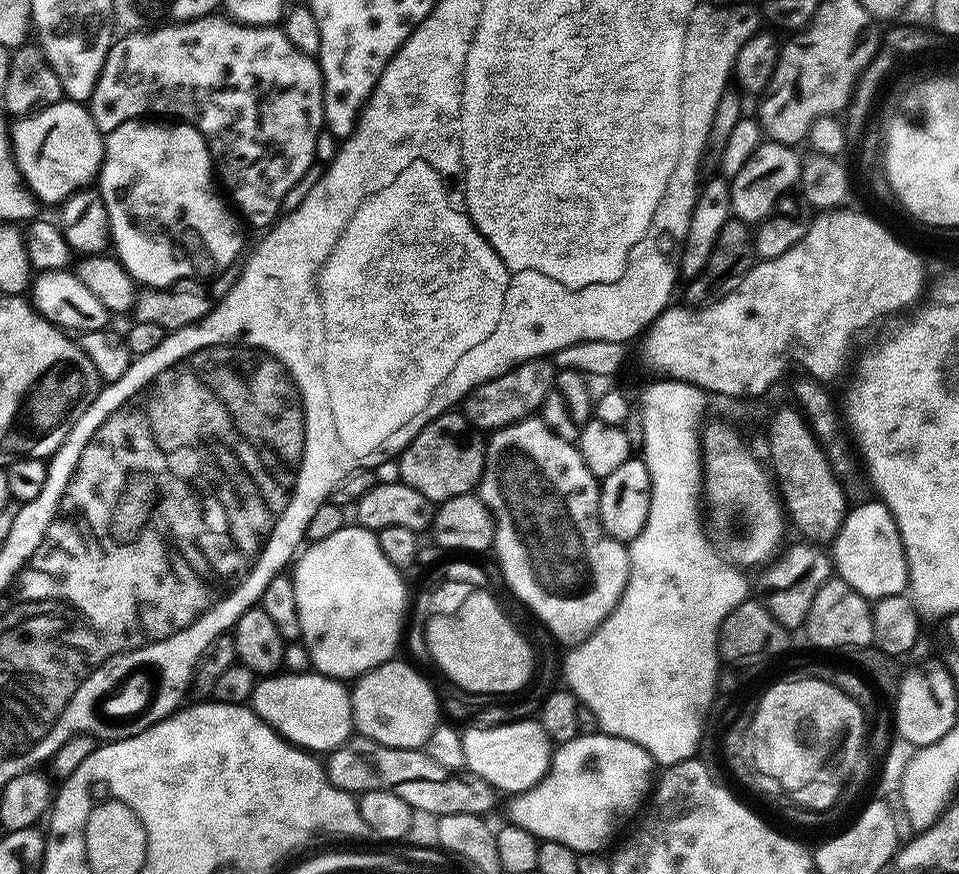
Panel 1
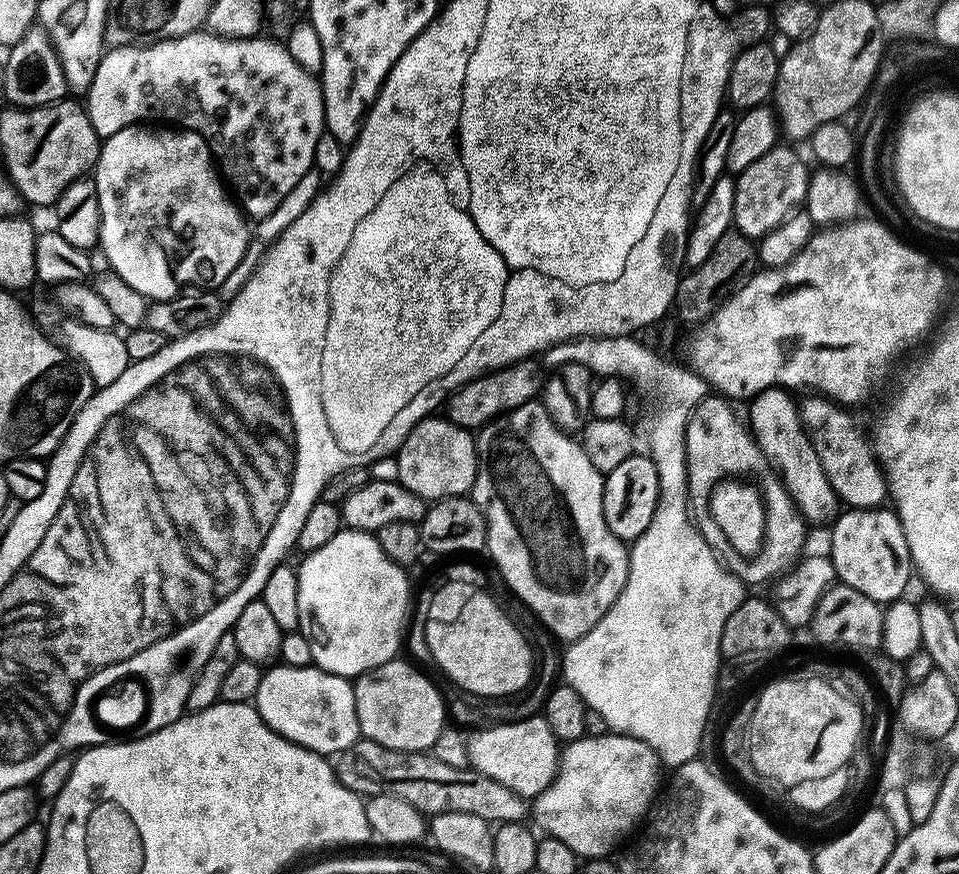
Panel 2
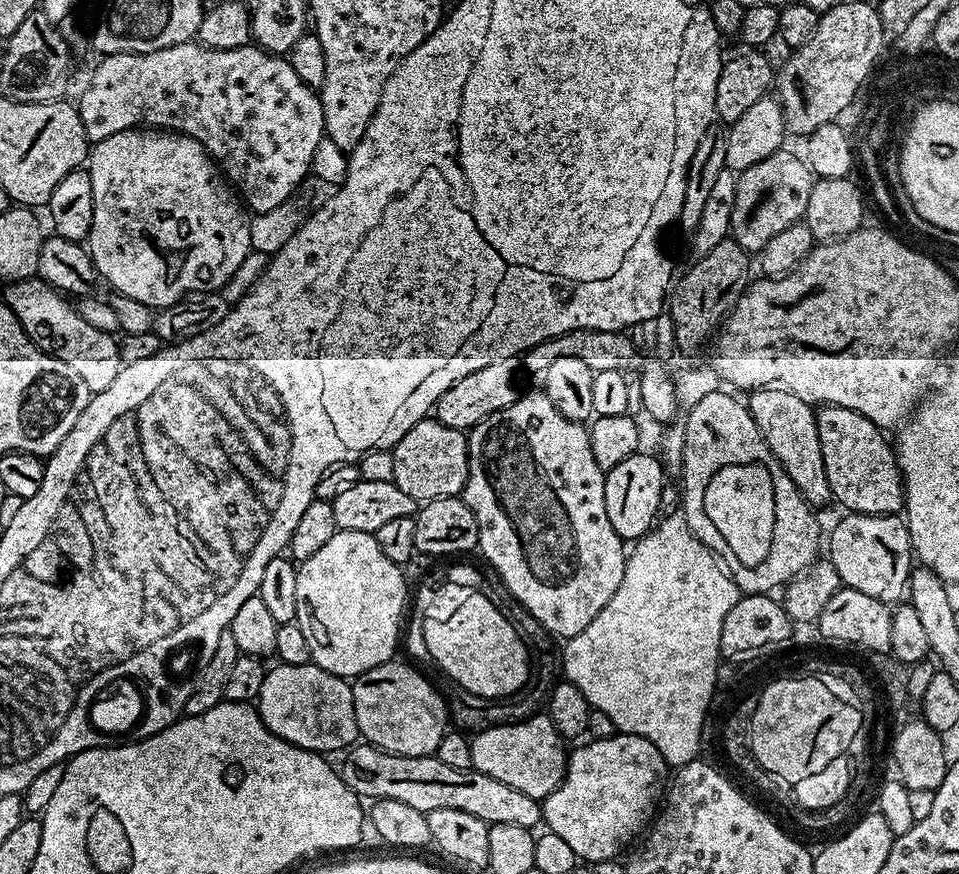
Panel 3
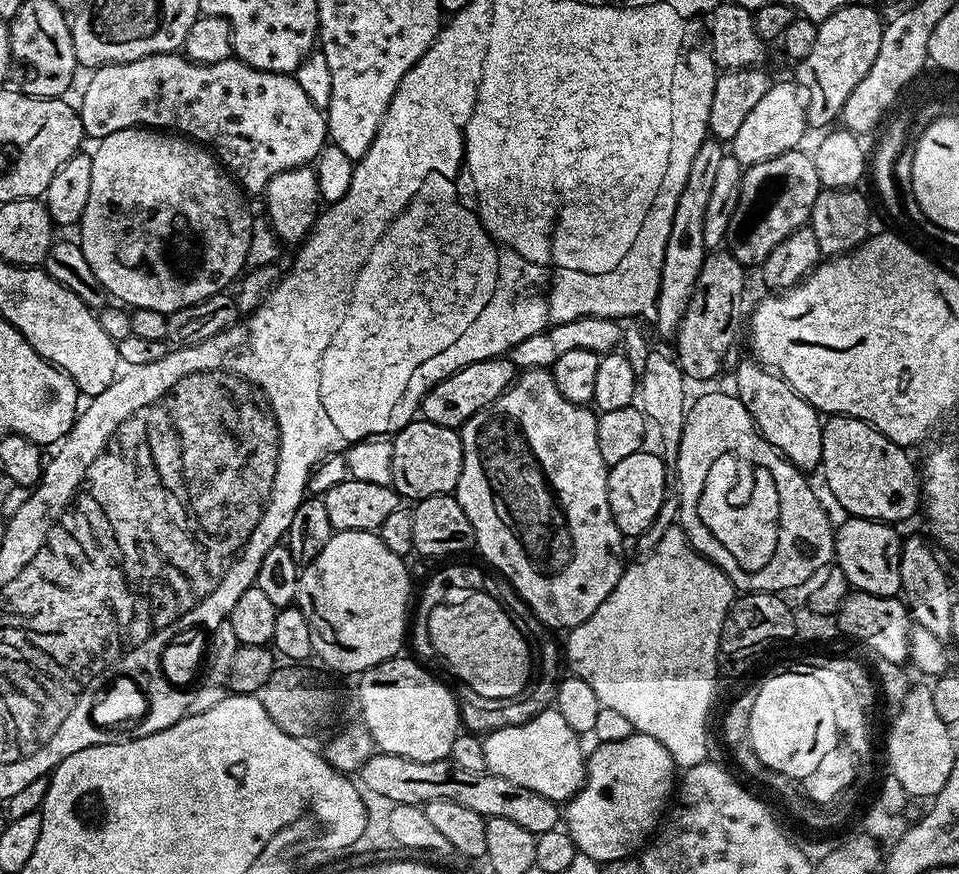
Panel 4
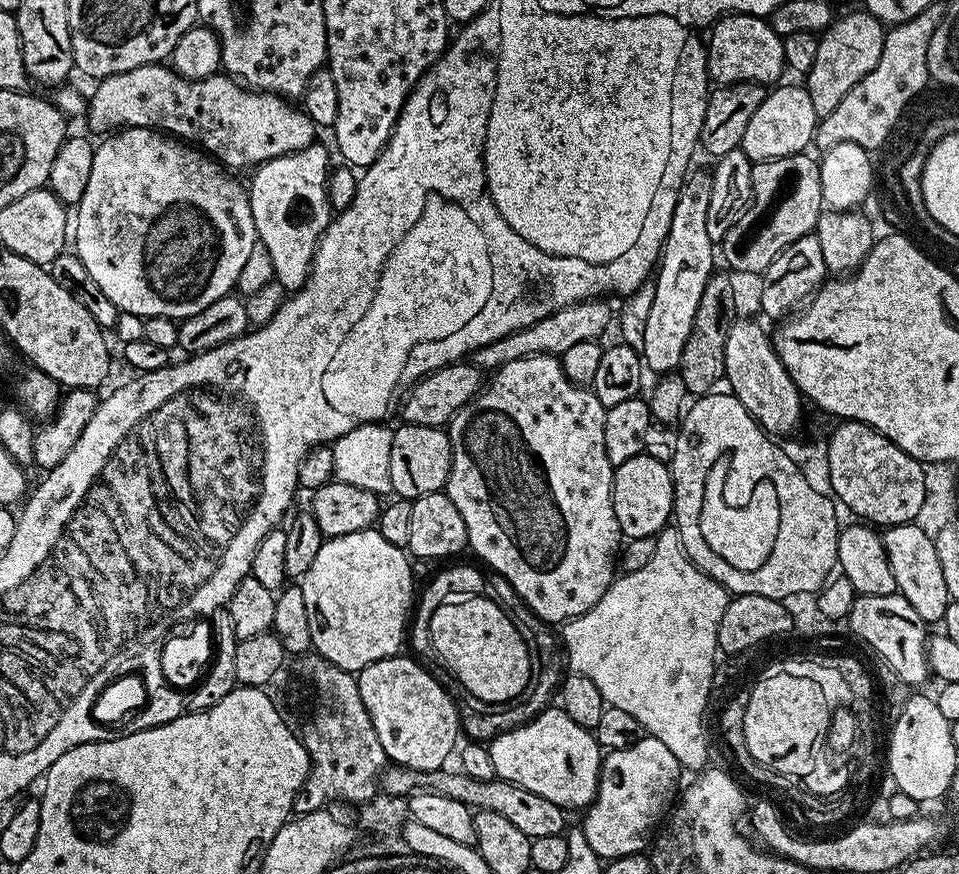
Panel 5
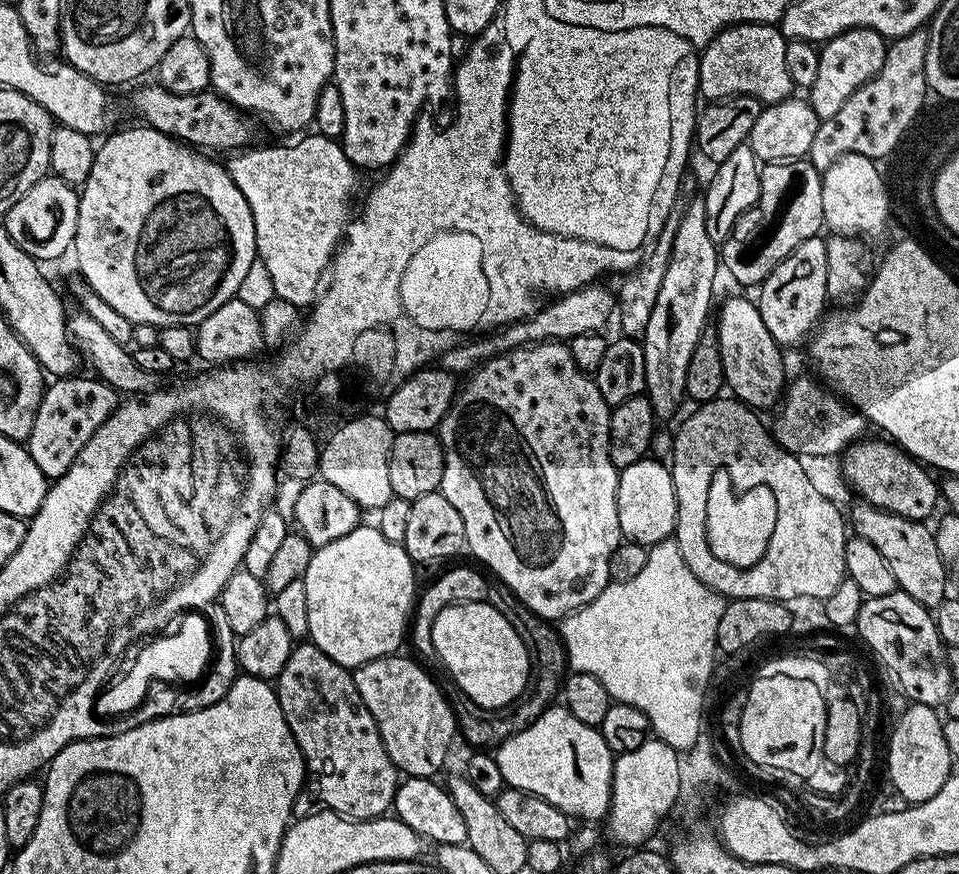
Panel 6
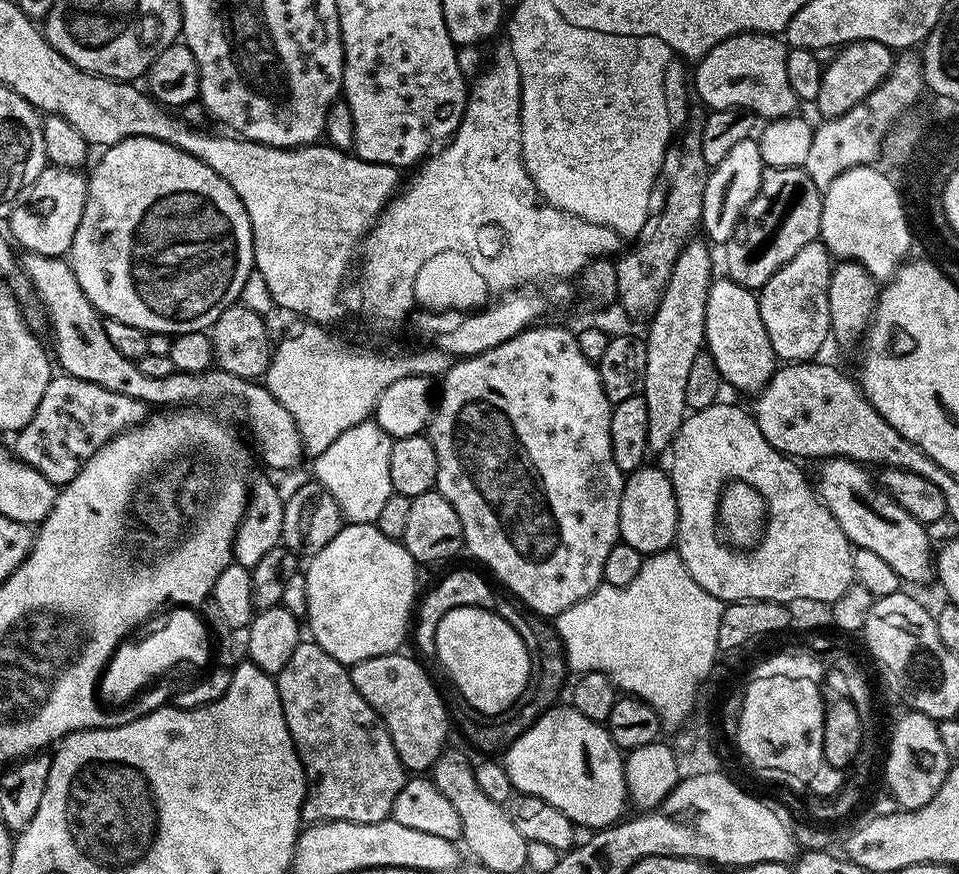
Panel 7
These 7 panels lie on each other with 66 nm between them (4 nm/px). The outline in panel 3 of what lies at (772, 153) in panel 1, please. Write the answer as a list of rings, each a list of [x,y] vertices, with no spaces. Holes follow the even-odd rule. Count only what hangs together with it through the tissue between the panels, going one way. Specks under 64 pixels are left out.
[[[781,150],[770,154],[770,158],[762,158],[762,162],[754,162],[754,166],[750,166],[745,172],[739,173],[736,178],[736,193],[734,194],[734,210],[732,211],[732,226],[730,229],[731,239],[736,240],[740,246],[746,249],[750,254],[759,254],[762,246],[766,246],[766,242],[770,242],[770,238],[774,238],[774,234],[779,234],[781,230],[786,230],[786,226],[803,221],[804,211],[810,202],[810,190],[814,183],[814,173],[808,166],[807,159],[803,155],[795,156],[792,152]]]

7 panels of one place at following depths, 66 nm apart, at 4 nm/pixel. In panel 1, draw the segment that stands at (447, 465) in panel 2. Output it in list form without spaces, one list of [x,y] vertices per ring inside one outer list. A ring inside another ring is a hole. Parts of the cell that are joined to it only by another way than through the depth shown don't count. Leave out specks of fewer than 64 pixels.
[[[449,410],[429,420],[400,453],[400,480],[418,490],[426,499],[443,502],[472,492],[479,485],[485,455],[485,437],[459,411]]]

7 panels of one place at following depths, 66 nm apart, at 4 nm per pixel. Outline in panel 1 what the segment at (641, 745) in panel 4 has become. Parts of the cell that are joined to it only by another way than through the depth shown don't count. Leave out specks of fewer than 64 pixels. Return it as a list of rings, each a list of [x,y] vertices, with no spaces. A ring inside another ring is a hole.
[[[599,730],[591,734],[573,735],[561,744],[564,745],[557,752],[551,753],[550,763],[540,779],[511,797],[512,805],[508,808],[512,815],[511,823],[540,840],[565,844],[577,854],[600,852],[603,844],[611,838],[616,823],[635,806],[640,792],[649,791],[654,761],[649,752],[629,740],[610,736]]]

